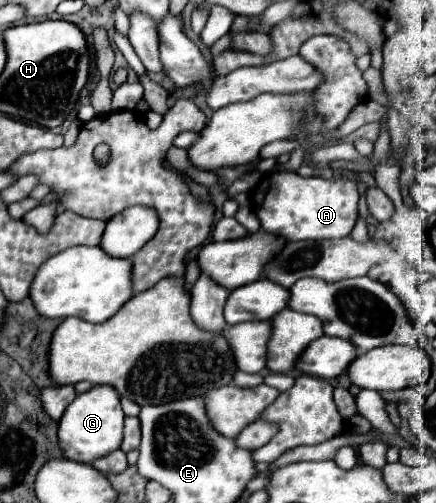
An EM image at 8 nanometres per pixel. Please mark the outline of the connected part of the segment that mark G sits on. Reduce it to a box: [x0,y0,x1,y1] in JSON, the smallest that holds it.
[59,386,123,464]

